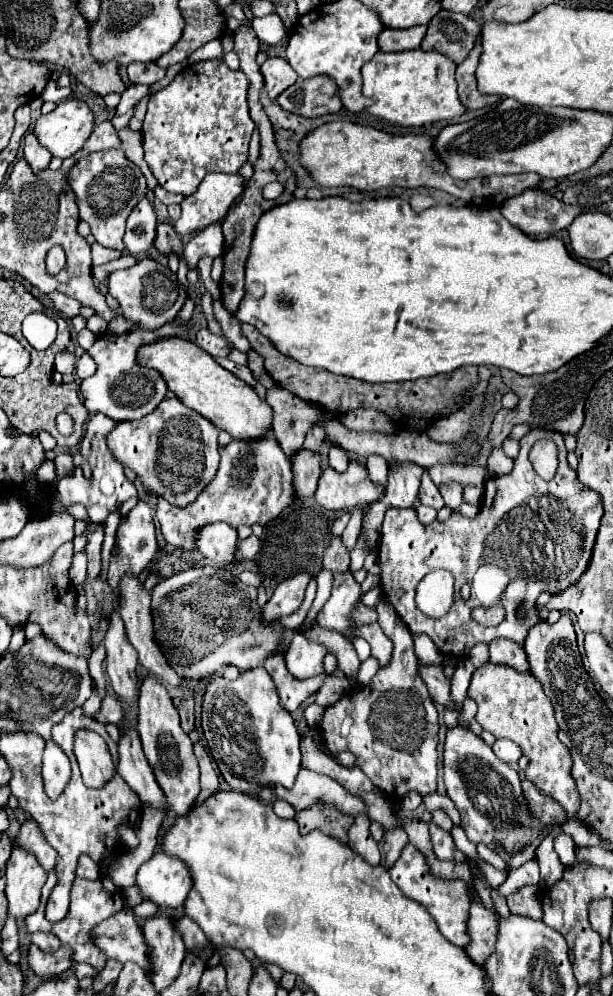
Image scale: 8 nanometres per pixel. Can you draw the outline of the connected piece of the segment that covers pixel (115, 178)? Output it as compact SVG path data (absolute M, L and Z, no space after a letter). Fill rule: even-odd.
M121 150L93 152L69 170L67 184L75 194L79 218L91 226L91 234L95 236L95 240L105 248L123 252L125 220L131 210L139 204L139 200L147 196L147 178L139 170L139 166L129 162Z

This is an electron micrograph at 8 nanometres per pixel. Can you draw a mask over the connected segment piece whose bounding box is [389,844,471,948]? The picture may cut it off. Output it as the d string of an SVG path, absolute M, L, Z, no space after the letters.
M407 844L399 856L399 860L395 862L395 866L389 870L389 876L391 880L399 886L399 890L417 900L419 904L423 904L427 908L427 912L435 918L437 926L439 926L439 932L449 940L453 942L455 946L459 948L465 948L469 944L469 936L467 936L467 918L469 918L469 904L471 904L471 898L469 898L469 892L467 892L467 886L463 880L445 880L445 878L439 878L439 876L433 876L429 870L427 870L427 862L423 858L423 854L413 846L413 844Z

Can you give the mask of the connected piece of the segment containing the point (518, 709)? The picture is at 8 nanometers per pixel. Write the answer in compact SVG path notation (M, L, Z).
M487 662L475 670L469 686L469 696L477 702L479 710L475 720L483 730L489 730L495 738L513 740L523 756L529 758L527 778L539 786L545 794L551 794L567 813L568 819L574 819L579 809L575 780L571 778L571 754L557 738L557 722L553 716L551 700L543 694L539 680L533 674L519 674L509 666L495 666Z

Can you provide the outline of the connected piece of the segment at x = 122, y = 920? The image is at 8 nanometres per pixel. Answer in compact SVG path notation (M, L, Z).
M123 908L119 914L101 922L93 930L95 944L107 954L107 958L119 962L135 962L139 964L147 978L151 978L151 962L149 950L143 938L143 930L137 926L135 914L131 908Z

